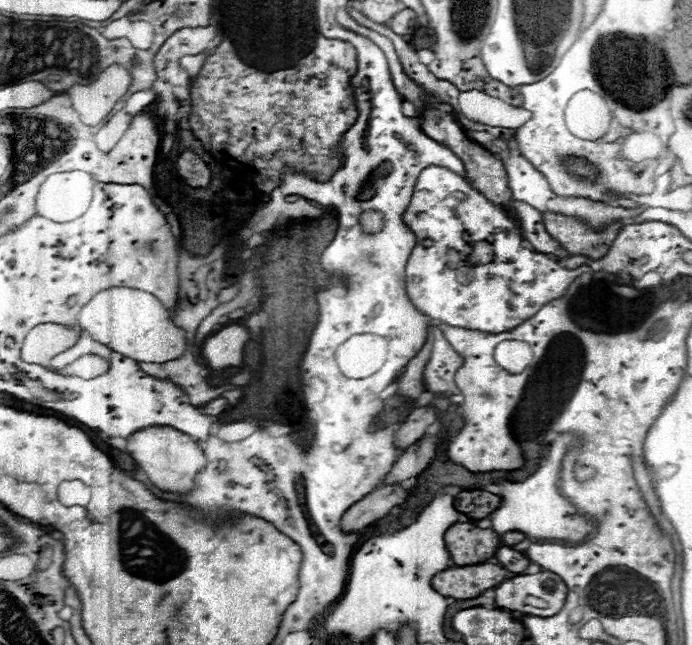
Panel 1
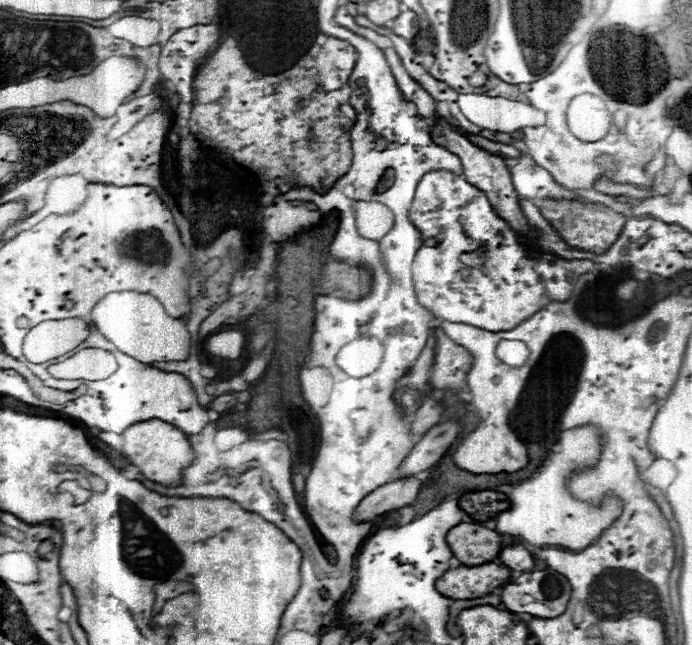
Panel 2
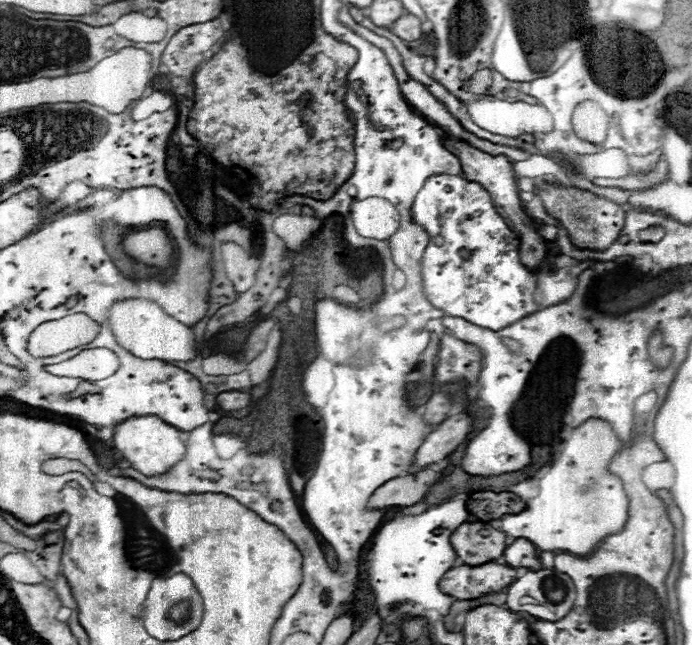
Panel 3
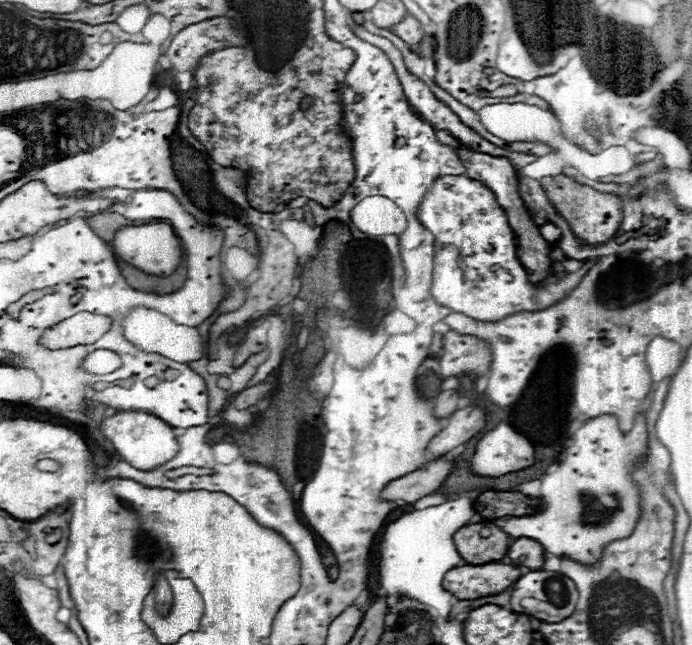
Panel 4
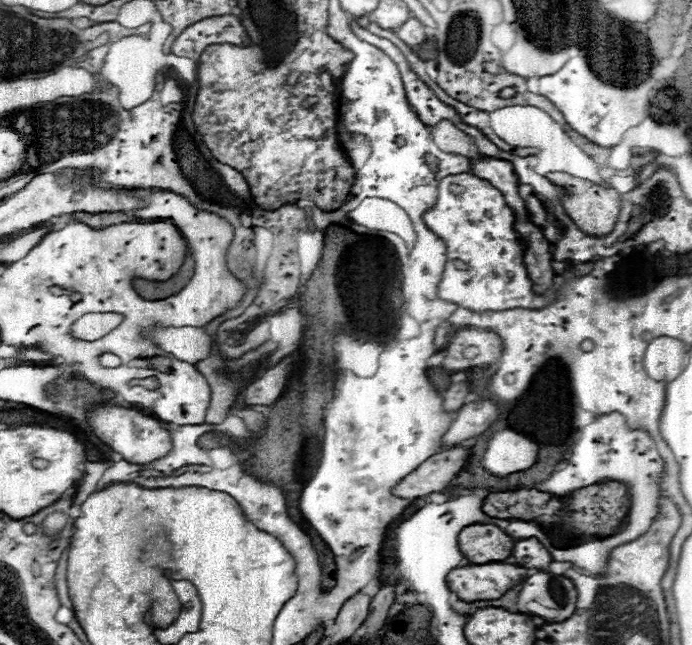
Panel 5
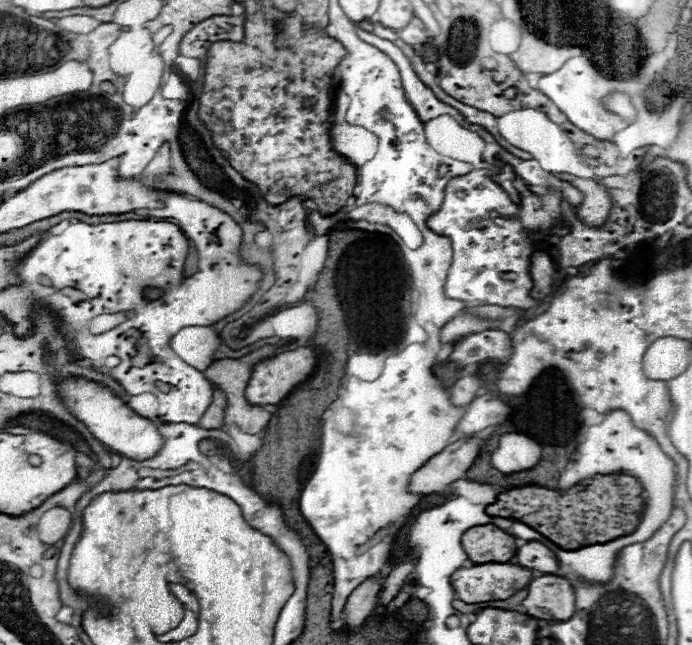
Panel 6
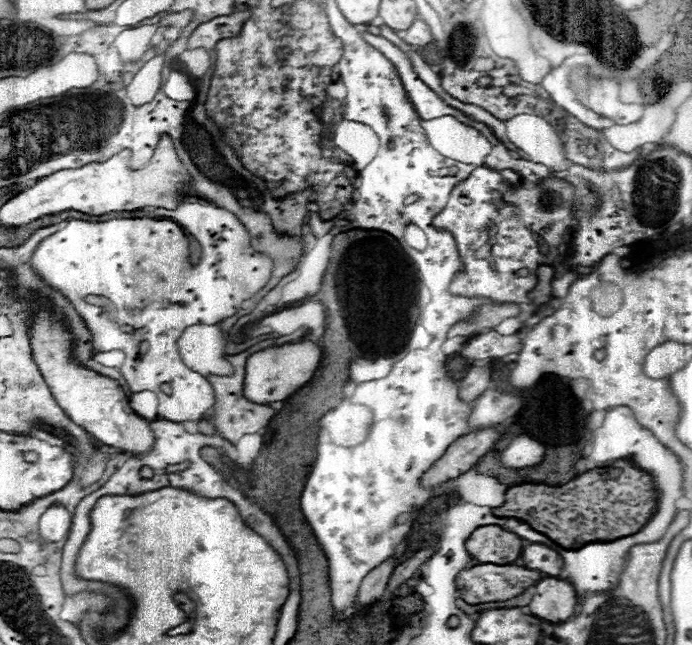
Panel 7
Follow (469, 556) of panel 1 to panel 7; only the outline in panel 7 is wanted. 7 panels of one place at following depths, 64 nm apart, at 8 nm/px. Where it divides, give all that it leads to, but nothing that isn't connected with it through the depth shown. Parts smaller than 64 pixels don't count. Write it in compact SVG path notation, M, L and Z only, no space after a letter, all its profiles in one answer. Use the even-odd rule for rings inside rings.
M480 526L466 540L466 550L480 564L512 564L520 558L522 540L500 526Z

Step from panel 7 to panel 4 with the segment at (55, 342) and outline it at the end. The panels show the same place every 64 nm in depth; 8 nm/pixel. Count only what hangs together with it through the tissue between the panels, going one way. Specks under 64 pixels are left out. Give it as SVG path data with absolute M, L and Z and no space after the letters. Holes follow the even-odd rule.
M124 412L124 414L108 416L102 420L100 430L106 436L106 440L110 440L114 444L118 454L128 464L132 464L134 468L140 468L140 470L160 468L168 460L172 460L180 450L174 428L170 424L164 424L164 420L160 420L156 416L148 416L146 412Z

